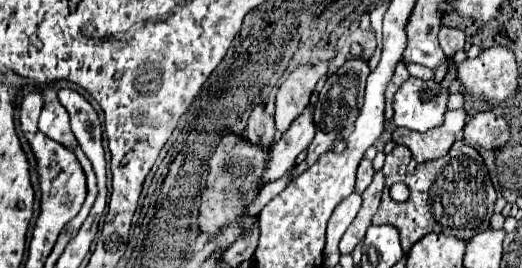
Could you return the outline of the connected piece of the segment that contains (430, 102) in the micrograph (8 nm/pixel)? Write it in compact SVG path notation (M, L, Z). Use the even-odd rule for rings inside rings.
M408 78L394 94L394 118L396 126L404 126L416 132L426 132L444 122L444 112L450 92L440 82Z

